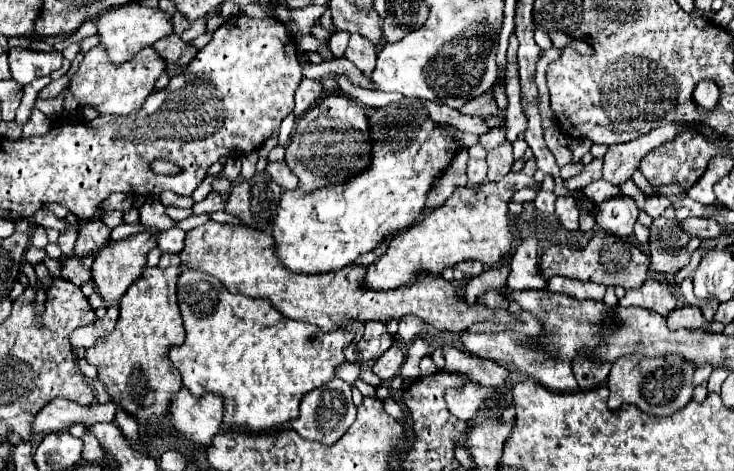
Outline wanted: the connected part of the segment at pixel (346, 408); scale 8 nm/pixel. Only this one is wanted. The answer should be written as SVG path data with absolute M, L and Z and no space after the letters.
M334 378L324 384L324 388L316 388L316 392L308 392L308 396L304 396L304 404L300 404L300 416L292 420L292 428L306 440L316 440L324 446L332 446L344 436L344 432L352 426L354 420L356 406L350 396L350 384Z

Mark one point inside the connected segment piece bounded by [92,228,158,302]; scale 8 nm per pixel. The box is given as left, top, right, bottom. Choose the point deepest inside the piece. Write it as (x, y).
(119, 263)

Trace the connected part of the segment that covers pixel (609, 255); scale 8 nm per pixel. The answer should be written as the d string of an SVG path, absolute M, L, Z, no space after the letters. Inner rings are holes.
M600 232L596 234L584 248L570 248L570 246L550 246L542 258L540 258L540 274L544 280L550 280L552 276L566 276L576 280L590 280L606 286L622 286L626 290L640 288L646 280L650 256L640 252L636 246L624 242L618 236Z

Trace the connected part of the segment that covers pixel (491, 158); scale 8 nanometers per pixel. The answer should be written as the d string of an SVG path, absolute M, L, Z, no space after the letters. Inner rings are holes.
M506 140L502 146L490 150L486 162L488 162L488 178L486 178L488 182L496 182L504 178L511 171L512 162L514 162L512 144Z

